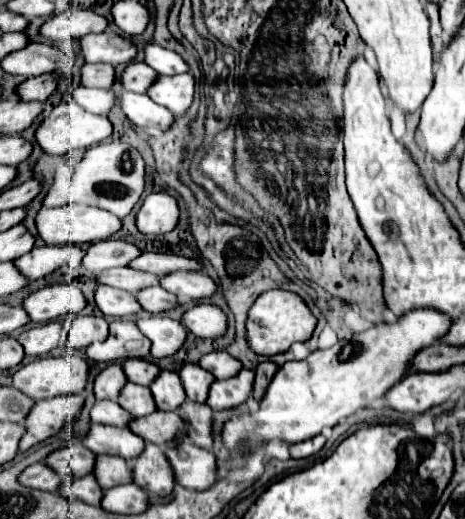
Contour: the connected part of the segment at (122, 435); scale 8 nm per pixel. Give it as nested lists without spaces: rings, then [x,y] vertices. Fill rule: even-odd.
[[[93,424],[83,444],[95,454],[113,454],[125,460],[133,460],[139,456],[139,452],[143,452],[145,440],[135,436],[129,428]]]

